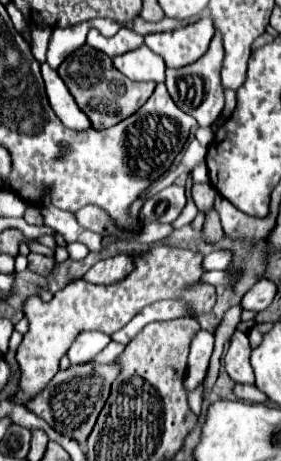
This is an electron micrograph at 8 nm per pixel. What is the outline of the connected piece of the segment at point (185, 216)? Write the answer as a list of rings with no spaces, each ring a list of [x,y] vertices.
[[[187,197],[187,205],[183,207],[181,215],[171,223],[171,227],[173,227],[173,229],[179,229],[179,227],[183,227],[183,225],[191,223],[191,221],[195,219],[195,215],[197,215],[197,205],[193,203],[193,199],[189,199],[189,197]]]

